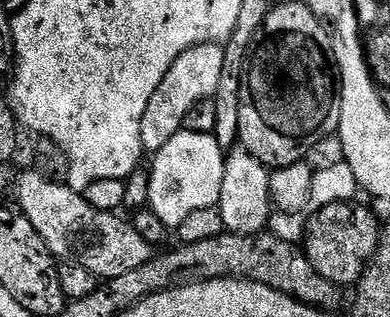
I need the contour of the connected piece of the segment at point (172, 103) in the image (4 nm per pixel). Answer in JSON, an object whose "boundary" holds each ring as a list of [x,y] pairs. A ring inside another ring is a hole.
{"boundary":[[[217,43],[193,46],[189,50],[185,50],[185,54],[181,54],[181,58],[177,58],[177,62],[173,62],[169,74],[165,74],[161,86],[157,86],[153,98],[149,100],[145,118],[141,120],[141,142],[144,153],[160,152],[165,146],[165,142],[169,142],[169,138],[184,131],[189,110],[193,110],[193,106],[197,106],[197,102],[212,99],[216,90],[219,89],[226,61],[227,54],[224,45]]]}

